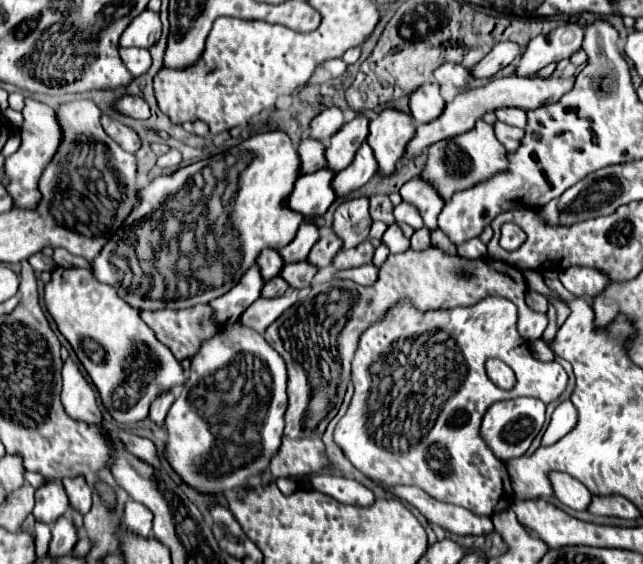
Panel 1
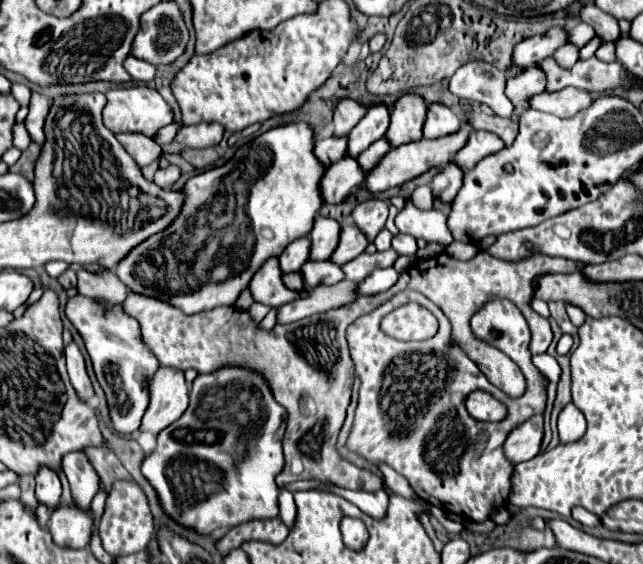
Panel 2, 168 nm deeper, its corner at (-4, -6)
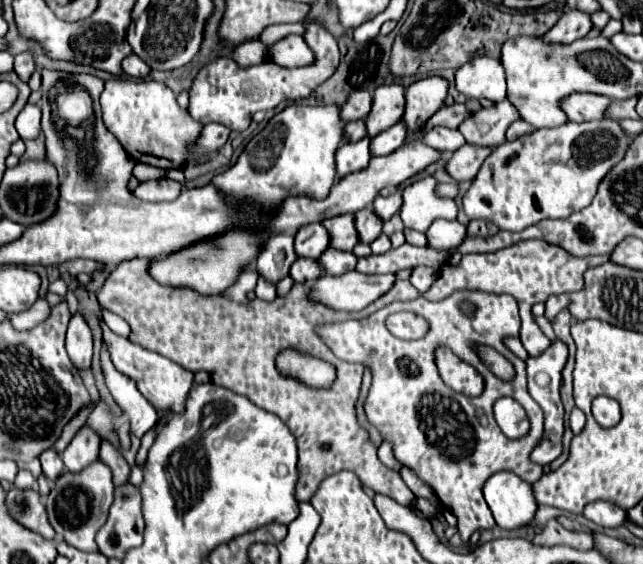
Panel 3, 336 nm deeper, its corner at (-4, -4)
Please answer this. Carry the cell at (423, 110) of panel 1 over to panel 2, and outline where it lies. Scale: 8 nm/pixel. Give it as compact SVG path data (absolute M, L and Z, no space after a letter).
M430 103L428 105L428 115L424 123L424 137L426 139L436 139L448 133L454 133L460 129L462 121L442 103Z

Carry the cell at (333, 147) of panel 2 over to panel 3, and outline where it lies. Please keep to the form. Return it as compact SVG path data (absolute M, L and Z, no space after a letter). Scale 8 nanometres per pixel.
M352 121L344 127L344 133L346 133L346 139L350 141L360 141L362 137L366 137L366 127L364 127L364 121Z

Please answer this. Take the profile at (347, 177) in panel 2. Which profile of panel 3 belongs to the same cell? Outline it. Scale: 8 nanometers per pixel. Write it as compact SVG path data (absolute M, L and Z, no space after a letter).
M364 137L356 143L346 141L338 151L336 151L336 169L338 169L338 177L344 177L352 171L360 171L368 165L368 159L372 157L370 151L370 137Z

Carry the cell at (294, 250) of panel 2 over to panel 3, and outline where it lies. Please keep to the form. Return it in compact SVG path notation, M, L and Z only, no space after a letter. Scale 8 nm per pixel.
M312 223L306 227L300 227L296 233L294 249L300 257L312 257L318 259L330 245L328 231L324 231L322 223Z

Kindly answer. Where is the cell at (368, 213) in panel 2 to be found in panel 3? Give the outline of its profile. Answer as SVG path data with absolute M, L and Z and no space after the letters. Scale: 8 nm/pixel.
M396 189L388 197L378 197L374 201L374 211L384 221L388 221L400 207L402 207L402 189Z

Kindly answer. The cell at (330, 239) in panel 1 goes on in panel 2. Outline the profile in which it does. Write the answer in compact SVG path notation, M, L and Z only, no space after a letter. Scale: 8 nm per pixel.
M344 225L340 231L340 241L338 241L330 261L336 265L344 265L344 263L352 261L354 257L358 257L366 249L366 245L368 245L366 237L354 225Z

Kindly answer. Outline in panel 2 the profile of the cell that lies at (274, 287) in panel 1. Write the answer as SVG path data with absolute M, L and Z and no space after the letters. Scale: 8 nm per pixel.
M288 273L288 275L282 275L282 281L288 289L294 289L294 291L300 291L304 287L304 281L302 281L302 275L300 273Z

